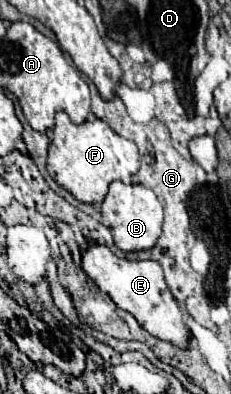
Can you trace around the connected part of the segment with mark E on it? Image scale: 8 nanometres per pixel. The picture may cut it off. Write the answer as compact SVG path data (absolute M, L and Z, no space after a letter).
M89 242L89 248L83 250L83 270L101 288L101 292L111 296L119 308L131 312L139 326L143 326L143 330L147 330L151 336L171 342L179 348L189 348L191 332L165 282L163 268L157 262L127 262L125 258L117 258L107 246Z

